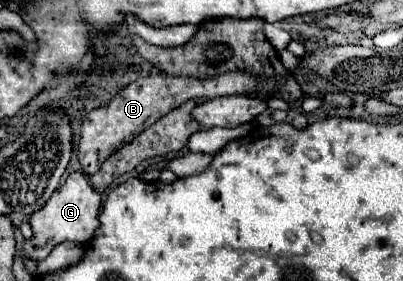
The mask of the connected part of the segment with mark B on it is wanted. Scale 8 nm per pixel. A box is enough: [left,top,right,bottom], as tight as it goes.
[78,71,280,175]

